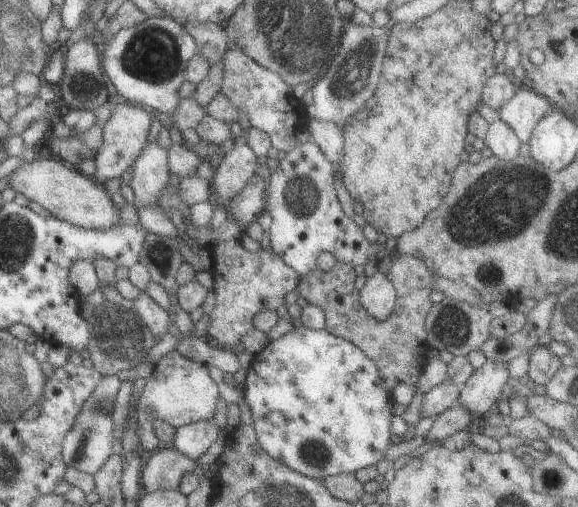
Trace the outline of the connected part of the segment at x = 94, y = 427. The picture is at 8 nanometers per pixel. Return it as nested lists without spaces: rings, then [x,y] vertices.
[[[104,375],[99,378],[94,390],[84,399],[70,430],[62,439],[61,459],[67,467],[75,468],[83,473],[93,475],[112,453],[112,412],[115,394],[120,382],[114,375]]]

